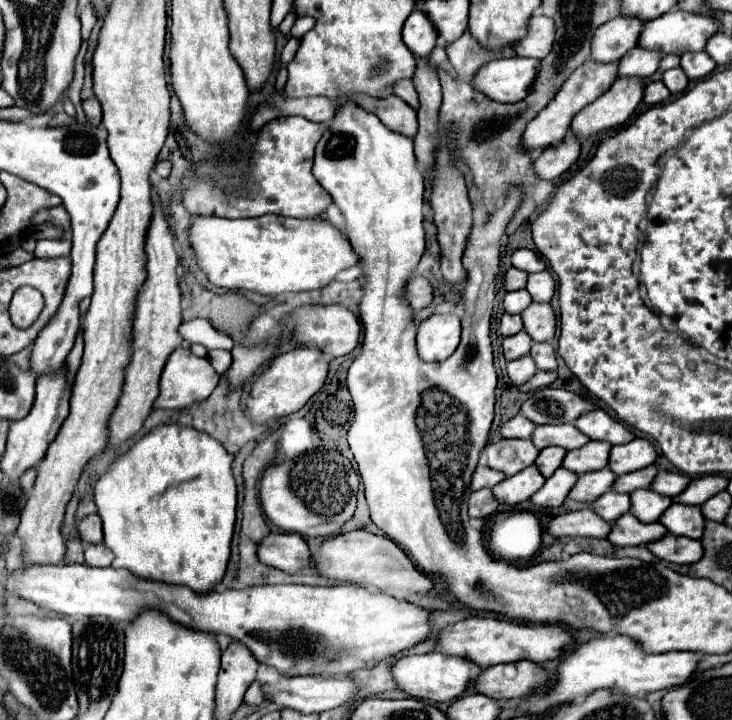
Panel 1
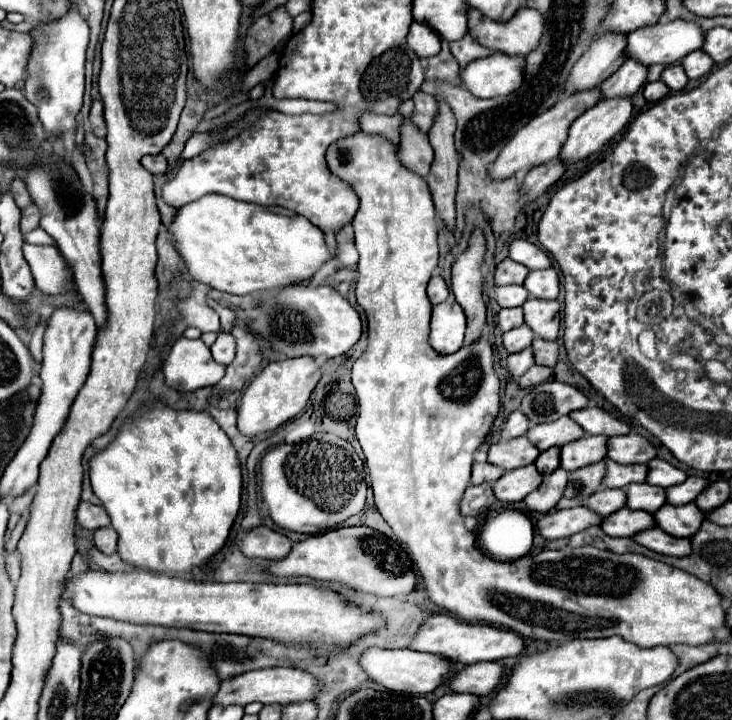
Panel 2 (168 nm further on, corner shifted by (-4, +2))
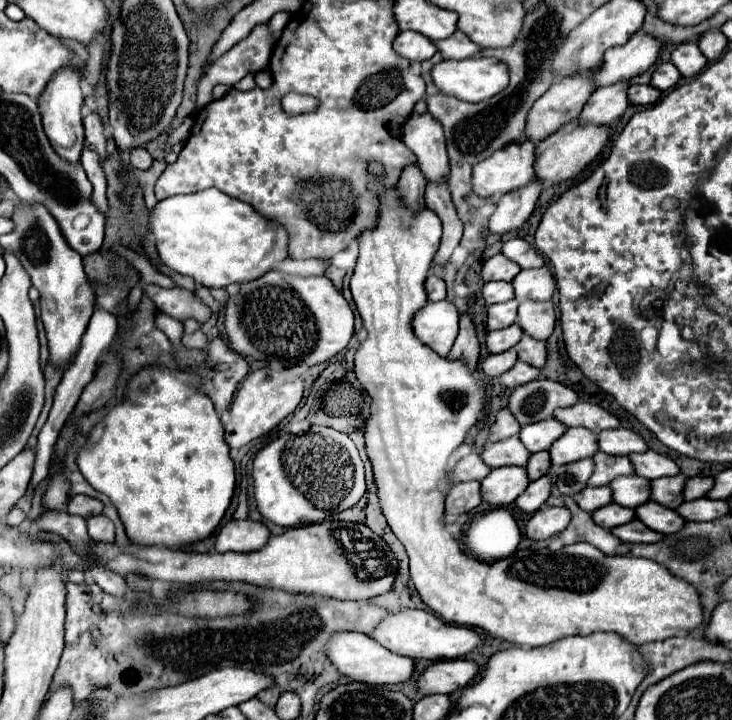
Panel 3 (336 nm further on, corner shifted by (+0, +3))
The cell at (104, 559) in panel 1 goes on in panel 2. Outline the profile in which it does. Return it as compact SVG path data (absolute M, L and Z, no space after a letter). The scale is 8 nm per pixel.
M113 527L97 529L93 533L93 541L95 541L95 547L105 555L113 555L117 551L117 531Z

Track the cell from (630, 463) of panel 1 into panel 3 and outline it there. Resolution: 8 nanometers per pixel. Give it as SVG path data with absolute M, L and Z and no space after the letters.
M627 428L599 432L599 450L611 456L629 456L633 452L647 452L645 440Z

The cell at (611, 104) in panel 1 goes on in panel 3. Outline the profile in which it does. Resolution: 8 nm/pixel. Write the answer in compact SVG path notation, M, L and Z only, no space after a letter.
M571 120L567 124L563 124L563 128L559 128L559 132L553 132L551 136L547 136L547 140L537 144L535 150L535 178L539 178L543 184L555 184L555 182L563 182L567 178L577 176L605 146L605 142L609 140L609 130L611 126L597 126L597 124L583 124L579 120Z

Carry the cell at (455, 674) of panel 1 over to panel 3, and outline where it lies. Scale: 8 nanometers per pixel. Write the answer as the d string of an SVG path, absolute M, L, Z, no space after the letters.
M337 632L335 636L331 636L327 644L327 656L331 656L331 662L339 668L341 674L365 684L401 684L407 682L415 672L413 658L393 654L373 638L357 632Z

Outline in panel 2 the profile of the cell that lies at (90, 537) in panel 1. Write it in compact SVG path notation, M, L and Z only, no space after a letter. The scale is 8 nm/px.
M85 501L79 503L75 521L77 521L77 527L87 529L87 531L95 531L95 529L111 525L111 519L109 519L109 515L103 507L91 505L91 503L85 503Z

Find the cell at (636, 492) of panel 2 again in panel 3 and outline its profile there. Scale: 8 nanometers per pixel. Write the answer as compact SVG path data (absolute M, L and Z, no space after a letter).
M637 474L615 478L611 490L613 490L613 500L625 508L637 508L651 500L651 482Z

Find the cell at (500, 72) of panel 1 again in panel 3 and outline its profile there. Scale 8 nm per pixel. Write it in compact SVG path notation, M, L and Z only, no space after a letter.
M481 56L477 60L475 58L443 60L433 68L431 76L441 92L457 96L459 100L467 100L467 102L481 102L481 100L493 98L495 94L503 92L503 88L507 88L507 84L509 84L507 64L497 58L485 58L485 56Z

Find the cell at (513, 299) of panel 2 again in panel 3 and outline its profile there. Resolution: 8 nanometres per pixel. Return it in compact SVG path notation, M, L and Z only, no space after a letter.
M487 282L483 286L483 298L487 304L507 302L507 300L515 298L515 290L509 282Z

